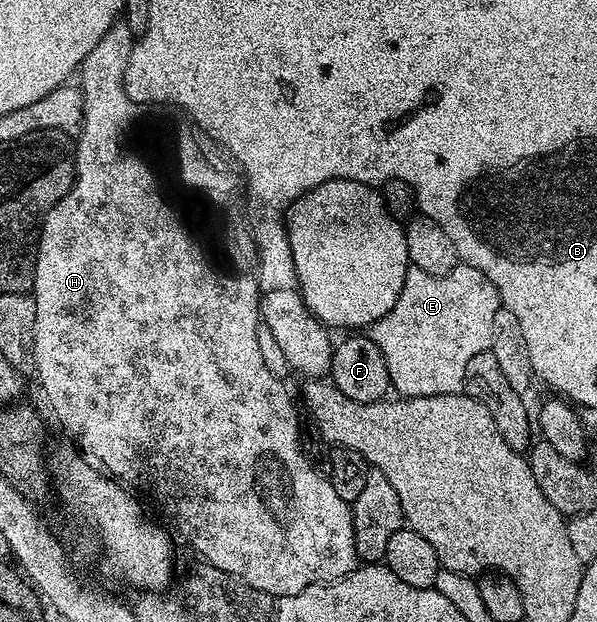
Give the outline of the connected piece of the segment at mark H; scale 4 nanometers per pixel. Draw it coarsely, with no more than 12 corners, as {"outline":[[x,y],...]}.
{"outline":[[79,65],[32,355],[80,454],[279,597],[358,566],[217,278]]}

